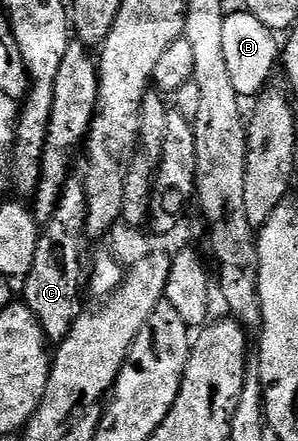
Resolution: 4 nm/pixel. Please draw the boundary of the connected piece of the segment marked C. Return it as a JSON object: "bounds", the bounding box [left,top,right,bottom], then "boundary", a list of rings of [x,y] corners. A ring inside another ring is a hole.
{"bounds":[22,178,87,341],"boundary":[[[69,178],[63,184],[63,189],[57,202],[57,210],[53,210],[53,218],[42,225],[37,254],[33,258],[33,266],[22,281],[22,303],[33,310],[41,330],[48,341],[64,340],[73,330],[75,319],[78,318],[79,305],[79,247],[85,241],[87,230],[87,195],[82,179]]]}

